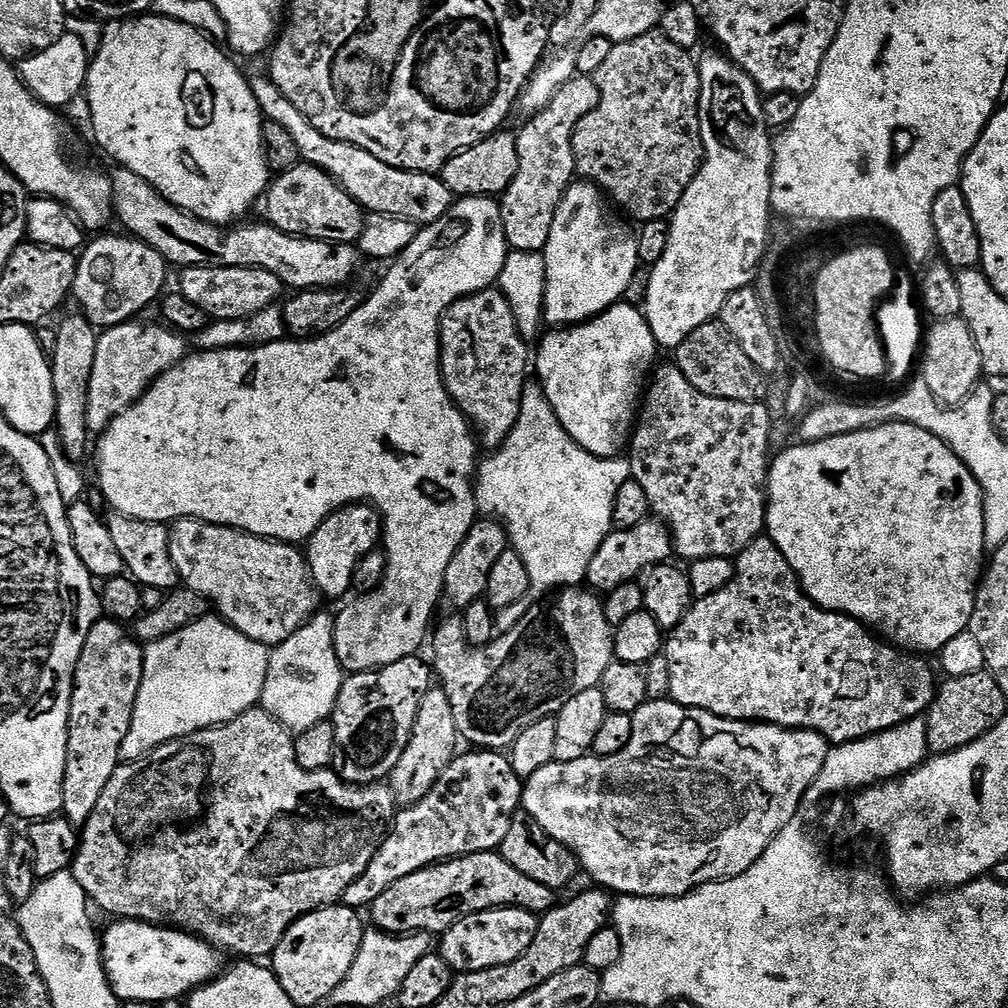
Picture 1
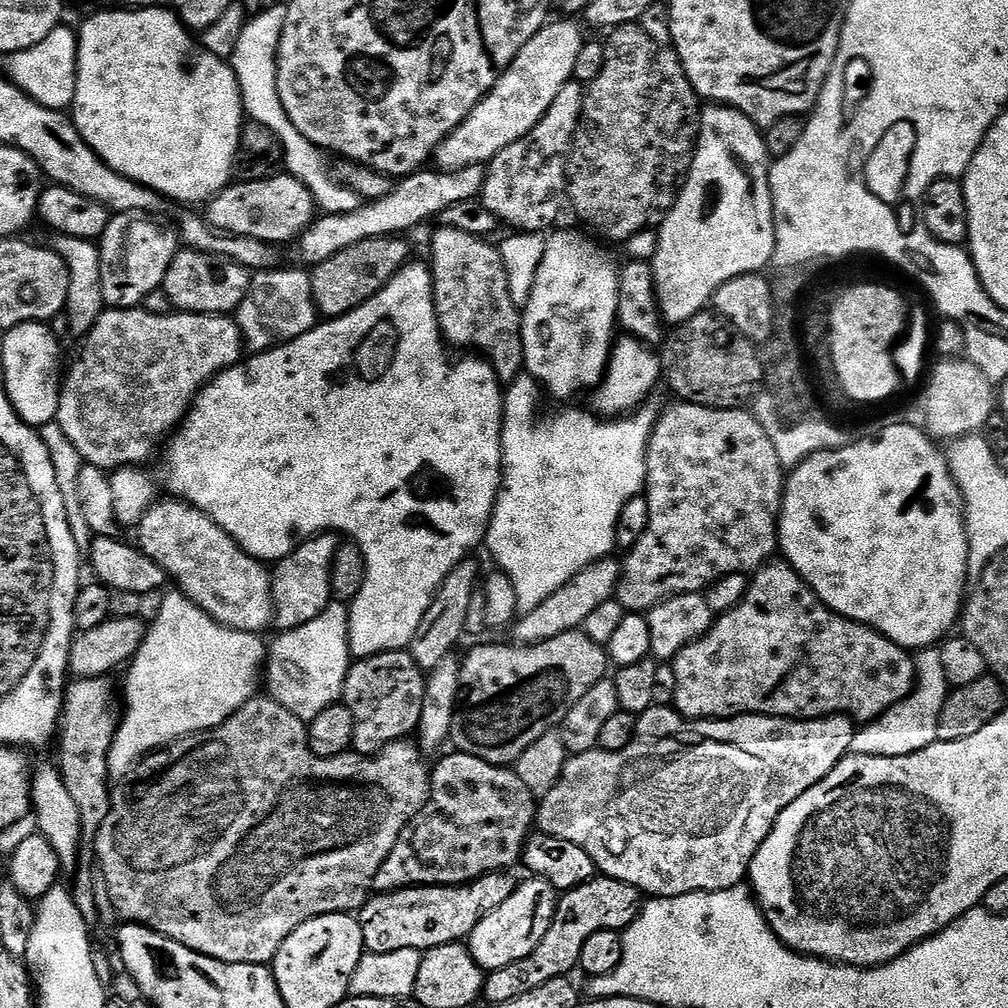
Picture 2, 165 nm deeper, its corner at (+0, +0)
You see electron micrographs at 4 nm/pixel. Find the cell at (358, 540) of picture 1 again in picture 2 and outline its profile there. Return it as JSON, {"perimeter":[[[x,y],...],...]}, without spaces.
{"perimeter":[[[321,532],[299,544],[286,558],[282,558],[271,569],[272,597],[276,607],[275,627],[280,632],[289,632],[306,622],[314,622],[322,610],[326,610],[332,599],[332,563],[342,543],[339,535]]]}

